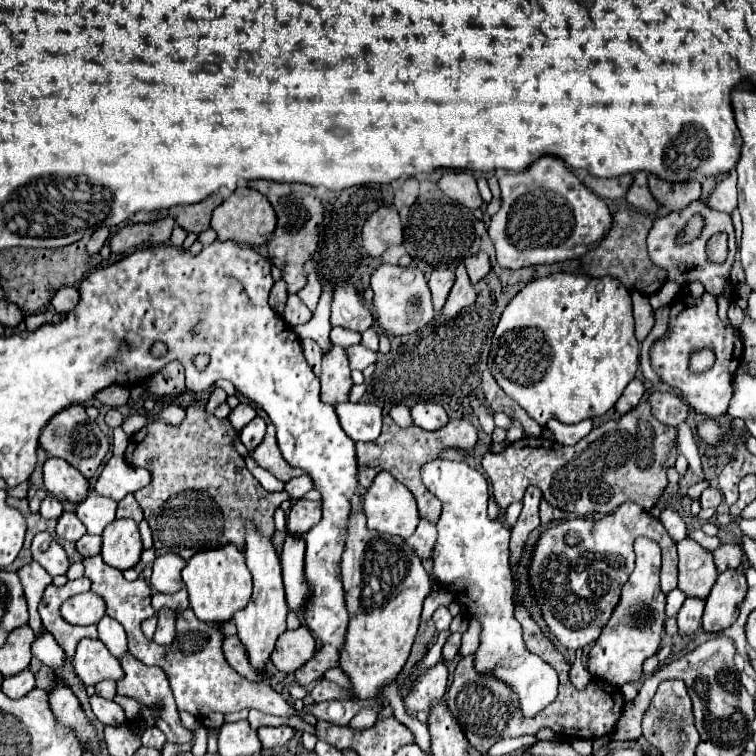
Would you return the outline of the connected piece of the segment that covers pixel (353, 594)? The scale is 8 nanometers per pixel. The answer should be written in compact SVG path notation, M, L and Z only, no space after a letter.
M354 506L354 514L350 514L346 550L342 554L340 566L342 566L342 582L346 592L346 606L350 612L346 640L340 648L340 668L350 678L352 694L360 700L368 700L380 696L382 688L392 684L402 672L410 656L414 636L418 632L422 602L430 594L432 582L422 562L418 560L418 556L414 556L414 552L406 546L406 542L396 536L382 536L374 530L366 530L366 516L356 506Z

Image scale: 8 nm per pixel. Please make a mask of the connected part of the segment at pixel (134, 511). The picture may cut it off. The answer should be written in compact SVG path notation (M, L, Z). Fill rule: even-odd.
M132 494L118 502L116 518L132 518L134 522L142 522L142 518L144 518L142 510L140 510L140 506L138 506L138 502L136 502L136 498Z

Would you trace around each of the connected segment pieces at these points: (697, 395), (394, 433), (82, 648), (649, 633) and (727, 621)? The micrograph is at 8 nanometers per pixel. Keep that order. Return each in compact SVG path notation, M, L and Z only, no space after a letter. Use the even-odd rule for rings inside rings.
M704 292L700 298L692 296L678 296L670 304L668 316L668 334L654 342L650 350L650 364L652 370L660 376L664 384L670 388L678 388L686 404L700 416L718 418L726 414L728 402L732 398L732 378L738 370L740 360L734 356L734 328L720 320L716 312L716 298ZM702 348L710 348L716 354L716 362L710 370L704 372L690 372L690 356Z
M389 415L383 417L383 426L378 440L374 442L358 442L356 444L356 460L358 460L358 484L362 488L370 488L374 476L382 470L390 472L398 482L402 482L416 498L418 502L418 510L420 516L430 518L432 524L436 524L438 514L442 512L442 504L438 502L438 498L434 494L430 494L426 490L426 486L422 484L420 478L420 470L426 462L432 462L440 456L442 450L446 448L460 448L466 450L470 456L474 452L474 444L476 444L476 428L472 426L470 420L450 420L444 428L436 430L436 432L426 432L420 430L418 426L414 428L400 428L398 424L394 424Z
M90 638L78 642L74 656L74 670L86 686L94 686L102 680L124 678L120 660L114 658L100 640L90 640Z
M638 537L634 542L634 552L636 568L622 588L620 604L616 606L610 622L606 624L600 638L594 642L588 656L590 674L614 686L640 680L644 660L658 652L666 620L666 596L660 590L661 549L653 540Z
M726 570L718 576L712 586L710 596L706 598L702 630L704 632L722 632L732 626L738 618L738 608L746 596L746 578L742 570Z

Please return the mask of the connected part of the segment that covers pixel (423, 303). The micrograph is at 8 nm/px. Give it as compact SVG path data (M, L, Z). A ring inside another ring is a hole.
M382 264L372 274L370 286L374 290L374 310L376 310L378 328L382 332L386 332L388 336L416 332L416 330L424 328L434 318L432 298L430 298L430 290L428 290L422 270Z

